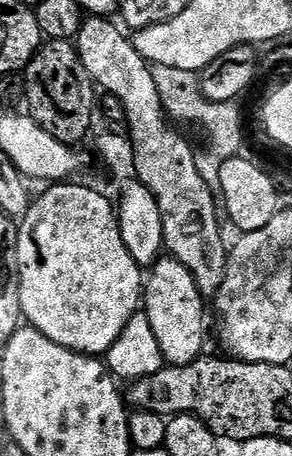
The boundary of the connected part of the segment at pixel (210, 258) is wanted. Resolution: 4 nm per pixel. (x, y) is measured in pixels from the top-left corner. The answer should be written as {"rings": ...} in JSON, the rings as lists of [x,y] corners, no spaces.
{"rings":[[[85,17],[74,39],[76,51],[93,83],[105,95],[117,97],[122,104],[128,126],[126,134],[131,143],[131,165],[134,170],[136,168],[134,178],[150,188],[150,192],[154,192],[154,200],[158,200],[167,253],[186,264],[201,294],[214,296],[222,288],[230,253],[229,247],[224,247],[224,234],[220,231],[218,199],[210,194],[206,182],[198,173],[195,163],[197,151],[166,117],[154,84],[153,67],[145,58],[138,56],[131,37],[127,33],[124,35],[125,31],[112,21],[111,17]]]}

